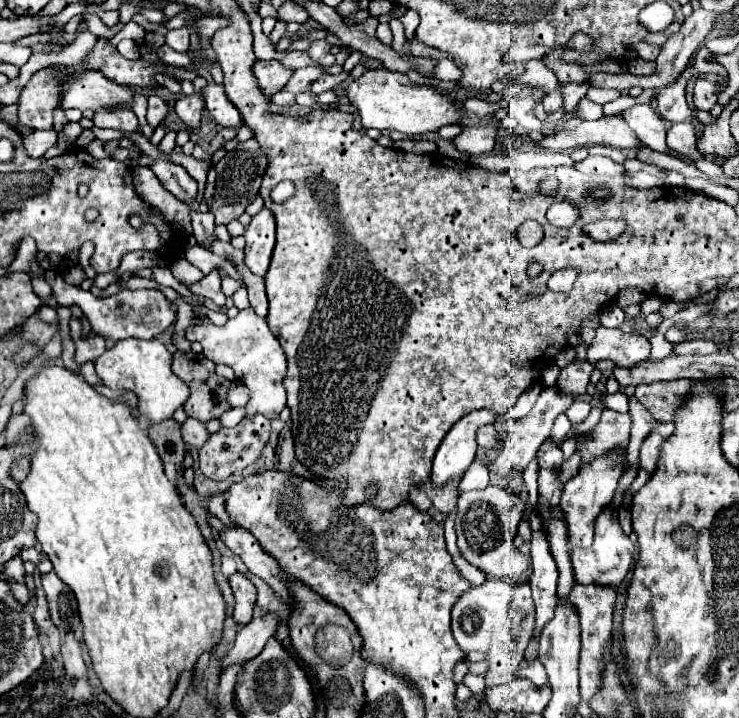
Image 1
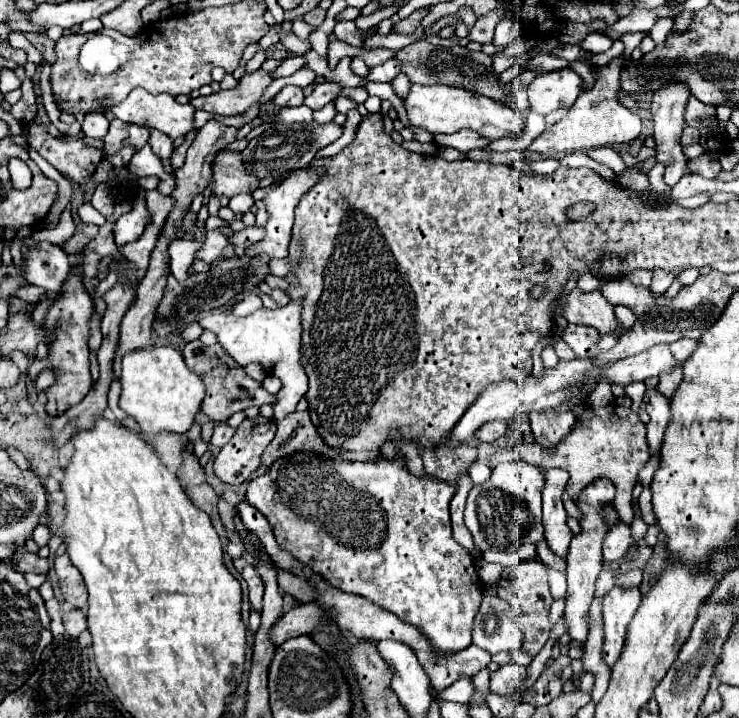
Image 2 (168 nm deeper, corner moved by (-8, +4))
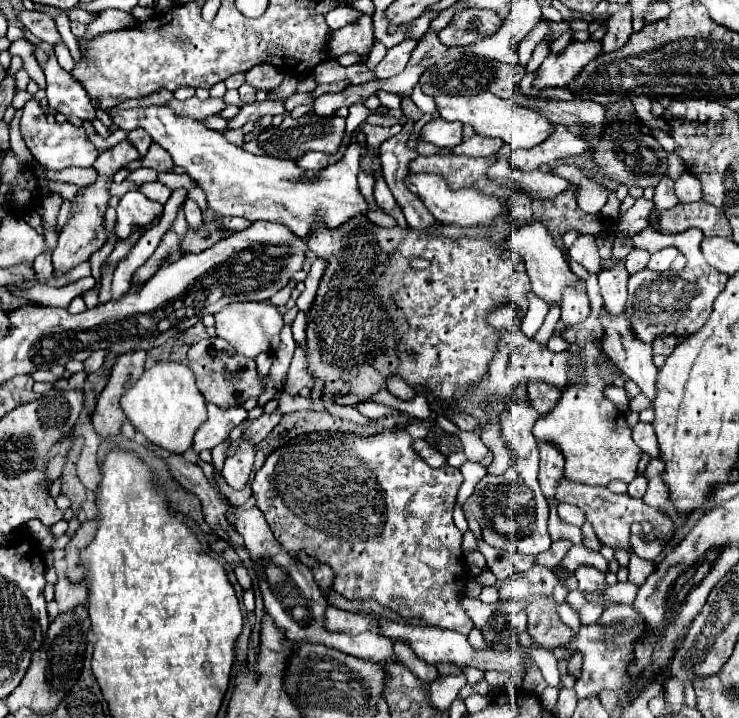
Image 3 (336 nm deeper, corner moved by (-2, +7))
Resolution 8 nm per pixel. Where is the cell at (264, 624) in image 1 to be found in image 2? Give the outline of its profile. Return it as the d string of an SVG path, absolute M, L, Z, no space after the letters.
M305 603L299 607L293 607L285 611L271 627L269 637L275 647L279 647L283 641L299 635L309 635L317 623L323 621L323 611L315 607L315 603Z

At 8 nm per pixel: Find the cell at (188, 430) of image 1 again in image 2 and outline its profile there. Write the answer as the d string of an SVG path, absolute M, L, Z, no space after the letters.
M217 423L215 431L213 431L213 437L211 437L211 445L221 449L225 443L229 443L231 433L235 433L235 429L231 429L227 423Z

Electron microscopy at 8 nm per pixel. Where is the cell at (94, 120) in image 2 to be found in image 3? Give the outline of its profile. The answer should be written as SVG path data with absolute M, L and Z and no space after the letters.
M51 52L43 72L47 76L47 99L48 106L56 109L65 116L77 116L79 120L93 120L95 118L95 106L91 103L87 92L82 85L65 72L57 56Z

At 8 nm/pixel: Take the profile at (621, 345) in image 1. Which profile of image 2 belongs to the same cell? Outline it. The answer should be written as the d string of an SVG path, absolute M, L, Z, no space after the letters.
M573 289L571 295L565 299L565 319L575 325L587 325L595 327L599 335L615 333L621 337L625 329L621 329L613 307L599 295L599 291L593 293L581 293L579 289Z

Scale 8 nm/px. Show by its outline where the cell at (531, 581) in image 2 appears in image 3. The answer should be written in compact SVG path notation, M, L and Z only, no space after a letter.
M533 566L531 570L527 572L521 572L521 574L513 574L505 586L498 590L499 600L521 600L525 604L525 610L527 610L527 616L529 616L529 636L543 648L549 648L549 650L555 650L555 648L561 648L561 646L567 646L571 640L573 640L573 630L561 622L561 618L557 616L555 612L555 606L551 602L553 598L553 588L557 584L557 578L555 578L555 572L549 570L549 568L541 568L541 566Z

